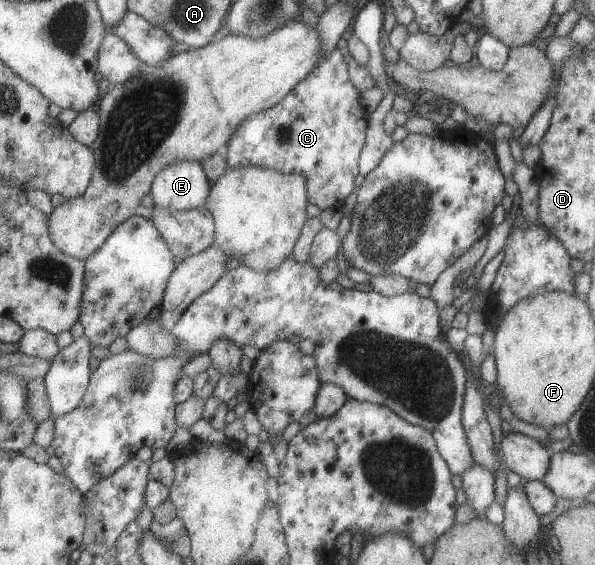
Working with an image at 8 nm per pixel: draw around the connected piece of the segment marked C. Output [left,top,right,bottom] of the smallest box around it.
[226,49,368,211]

